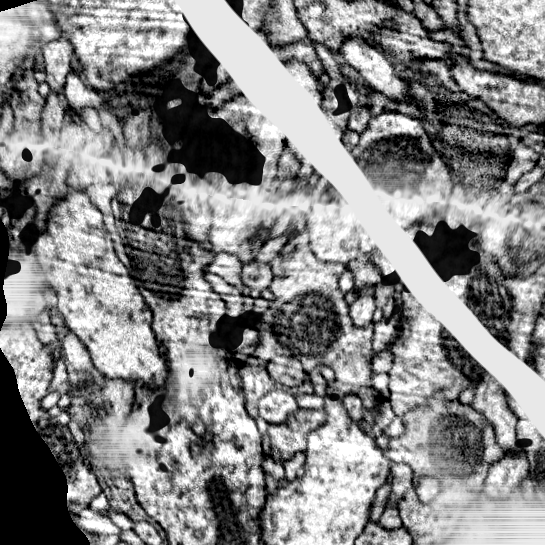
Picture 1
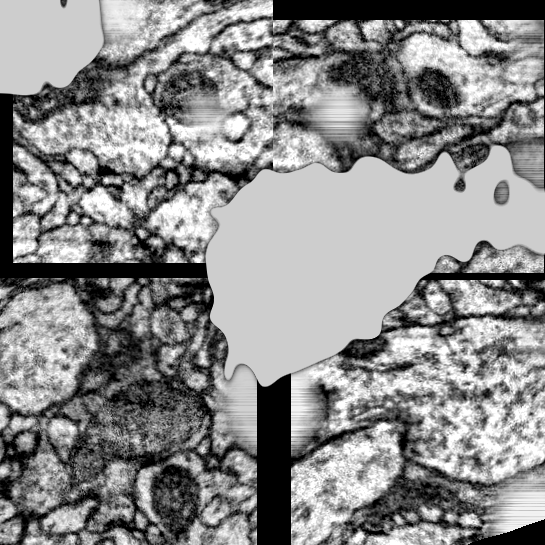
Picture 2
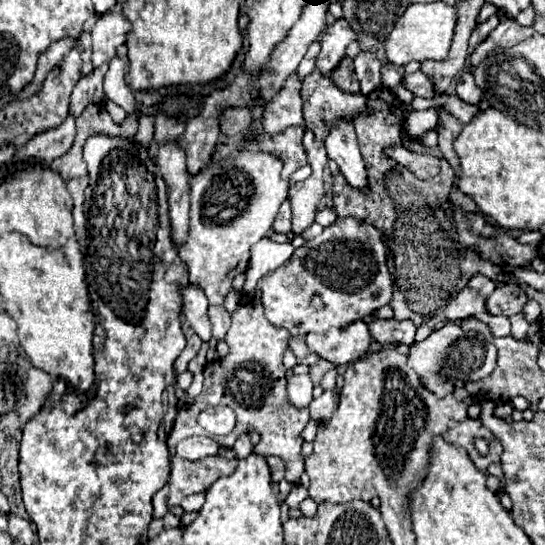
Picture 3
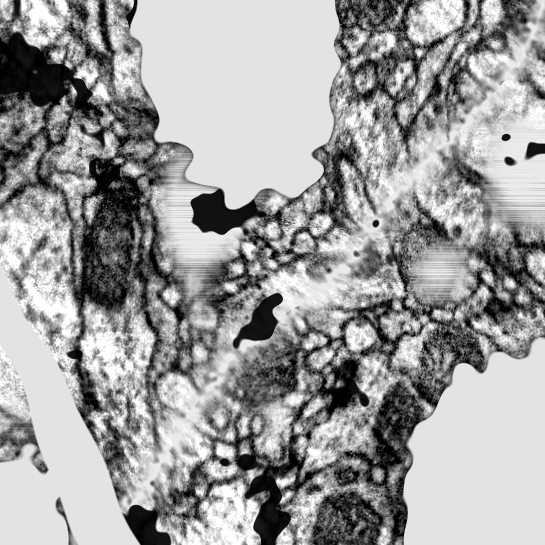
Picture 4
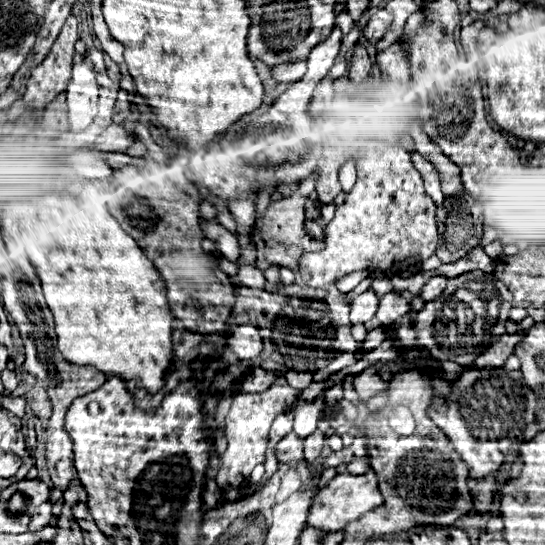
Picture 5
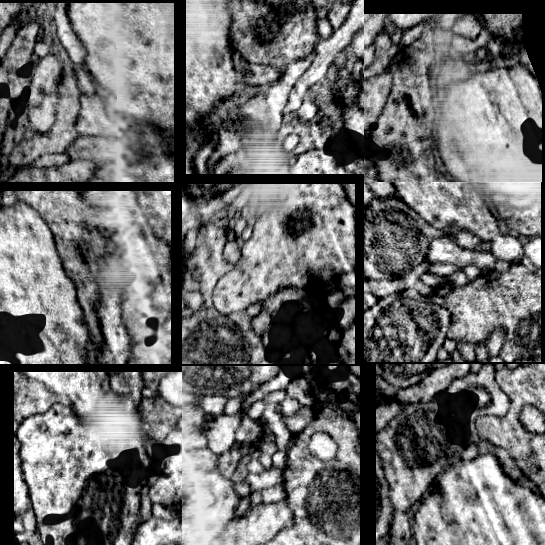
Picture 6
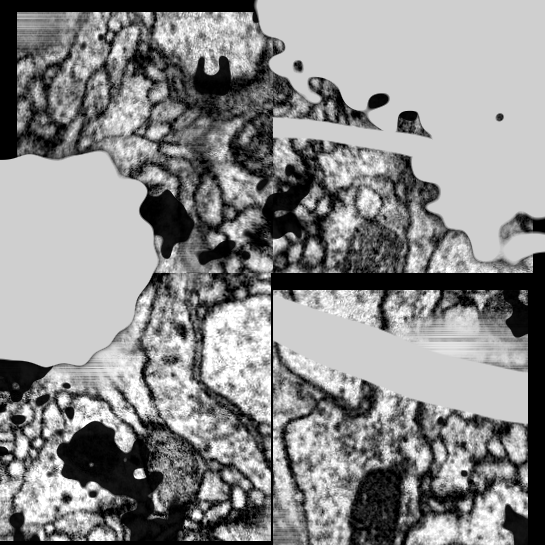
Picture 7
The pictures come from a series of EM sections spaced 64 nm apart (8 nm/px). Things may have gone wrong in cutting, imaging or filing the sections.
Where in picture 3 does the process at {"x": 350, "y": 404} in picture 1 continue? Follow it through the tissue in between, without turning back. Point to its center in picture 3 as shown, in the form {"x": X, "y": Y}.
{"x": 276, "y": 464}

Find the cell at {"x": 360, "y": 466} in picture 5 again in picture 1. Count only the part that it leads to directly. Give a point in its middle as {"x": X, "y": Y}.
{"x": 402, "y": 474}

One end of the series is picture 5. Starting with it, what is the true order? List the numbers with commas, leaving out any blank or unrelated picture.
5, 6, 7, 4, 1, 3, 2

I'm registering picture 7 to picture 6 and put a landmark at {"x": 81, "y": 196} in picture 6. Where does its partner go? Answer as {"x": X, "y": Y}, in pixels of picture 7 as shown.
{"x": 148, "y": 156}

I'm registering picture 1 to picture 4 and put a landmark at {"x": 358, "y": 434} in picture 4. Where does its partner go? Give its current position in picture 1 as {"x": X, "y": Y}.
{"x": 433, "y": 358}

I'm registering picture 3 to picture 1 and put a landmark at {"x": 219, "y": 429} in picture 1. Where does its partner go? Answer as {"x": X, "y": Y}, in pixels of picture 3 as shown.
{"x": 127, "y": 452}

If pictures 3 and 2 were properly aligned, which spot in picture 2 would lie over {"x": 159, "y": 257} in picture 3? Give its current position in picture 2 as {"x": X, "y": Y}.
{"x": 513, "y": 139}

